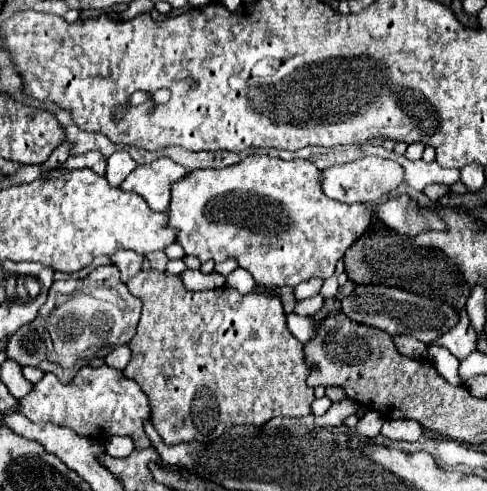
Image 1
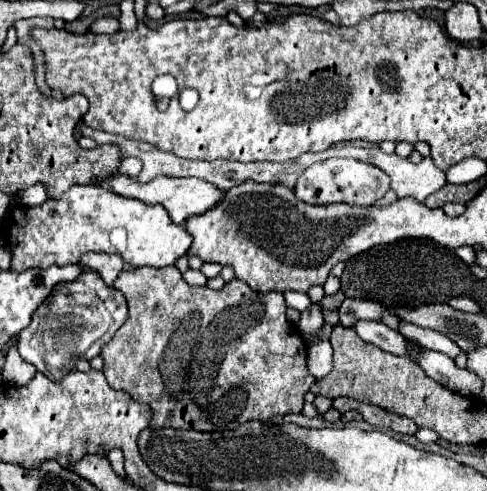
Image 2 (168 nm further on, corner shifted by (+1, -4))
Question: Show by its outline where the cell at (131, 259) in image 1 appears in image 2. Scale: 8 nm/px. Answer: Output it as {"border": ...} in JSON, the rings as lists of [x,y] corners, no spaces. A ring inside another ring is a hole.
{"border":[[[87,253],[83,255],[81,263],[87,265],[89,269],[95,269],[97,275],[107,285],[113,285],[115,277],[123,271],[123,259],[119,259],[119,255],[109,255],[109,253]]]}

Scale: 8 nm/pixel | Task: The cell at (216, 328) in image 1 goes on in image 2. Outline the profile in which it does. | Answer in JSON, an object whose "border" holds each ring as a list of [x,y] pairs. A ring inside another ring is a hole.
{"border":[[[139,267],[139,269],[131,269],[131,271],[121,271],[119,277],[113,283],[115,289],[119,289],[125,299],[127,299],[127,319],[123,323],[123,327],[119,327],[119,331],[113,335],[113,339],[103,345],[101,349],[101,357],[103,357],[103,375],[107,379],[107,383],[115,389],[127,391],[135,401],[139,403],[147,403],[151,407],[151,427],[153,429],[161,429],[161,427],[173,427],[173,429],[195,429],[195,431],[221,431],[221,429],[233,429],[239,427],[247,421],[267,421],[273,415],[285,415],[285,413],[301,413],[303,409],[303,395],[309,391],[309,387],[315,383],[315,377],[307,371],[307,343],[303,341],[301,333],[297,331],[297,327],[293,327],[287,317],[285,317],[285,297],[283,293],[265,293],[261,295],[259,291],[253,291],[247,283],[233,279],[231,283],[227,283],[221,291],[213,291],[209,287],[193,287],[189,285],[181,271],[177,267],[163,267],[163,269],[153,269],[153,267]],[[169,389],[181,389],[181,395],[175,397],[169,393]]]}

